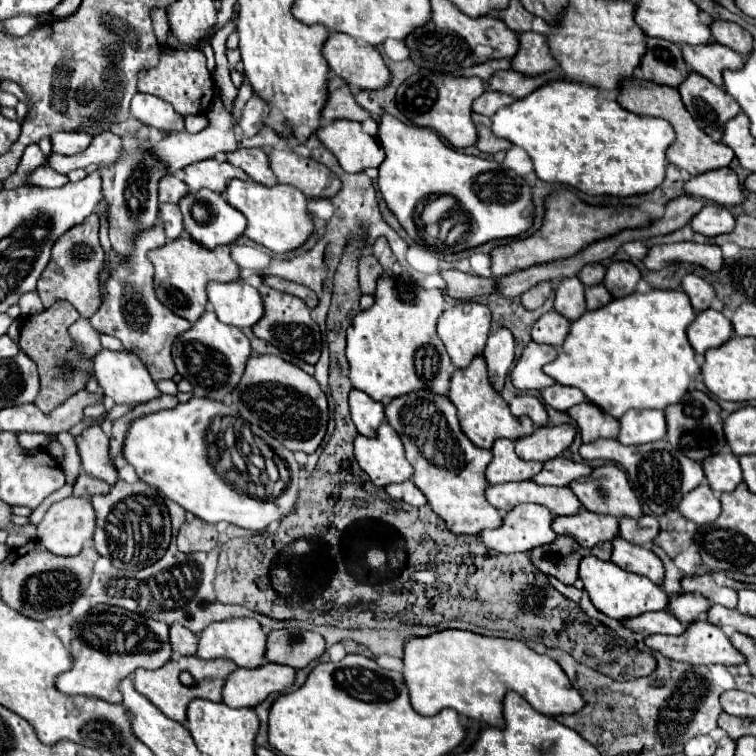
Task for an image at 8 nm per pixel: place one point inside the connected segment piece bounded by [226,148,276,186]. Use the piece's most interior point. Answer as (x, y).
(253, 161)

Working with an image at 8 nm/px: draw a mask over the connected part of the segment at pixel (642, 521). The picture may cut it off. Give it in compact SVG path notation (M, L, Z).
M622 516L620 518L620 536L638 546L652 542L656 538L658 530L660 530L660 526L654 516L640 516L640 518Z

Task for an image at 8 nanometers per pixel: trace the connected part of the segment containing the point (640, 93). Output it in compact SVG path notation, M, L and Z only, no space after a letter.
M626 78L618 90L618 104L634 114L646 114L646 116L658 116L664 118L672 124L674 132L676 132L676 140L674 144L668 146L666 150L666 158L670 164L684 168L686 172L694 174L702 174L706 170L716 170L722 166L728 166L730 160L734 158L734 152L730 152L730 148L722 142L714 142L706 132L702 132L698 128L698 124L694 122L694 118L690 116L690 112L684 108L682 100L680 100L680 92L672 86L664 86L664 84L652 84L652 82L640 82L636 78Z

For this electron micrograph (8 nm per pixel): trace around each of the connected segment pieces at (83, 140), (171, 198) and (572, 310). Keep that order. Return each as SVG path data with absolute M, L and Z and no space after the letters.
M58 132L52 136L52 152L54 154L64 154L64 156L74 156L78 152L82 152L86 146L90 144L90 136L86 136L84 132Z
M168 174L164 178L160 178L158 182L158 200L160 202L178 202L184 194L188 192L186 184L182 184L180 178L176 178L174 174Z
M578 276L566 278L556 288L556 300L554 300L556 312L566 316L568 320L578 320L586 312L586 296L584 296L584 284Z

